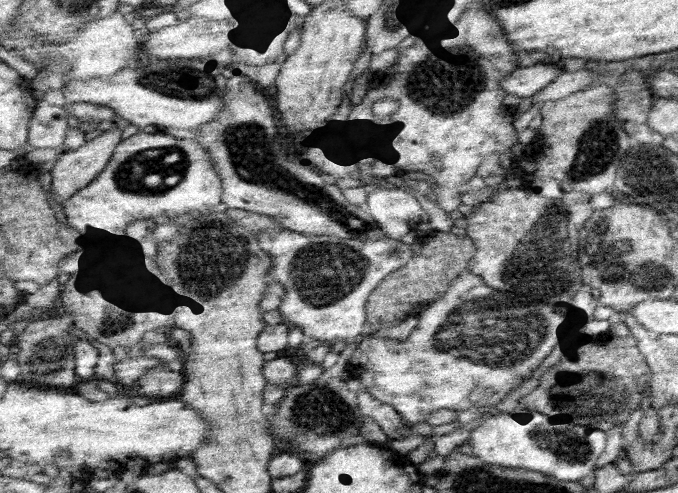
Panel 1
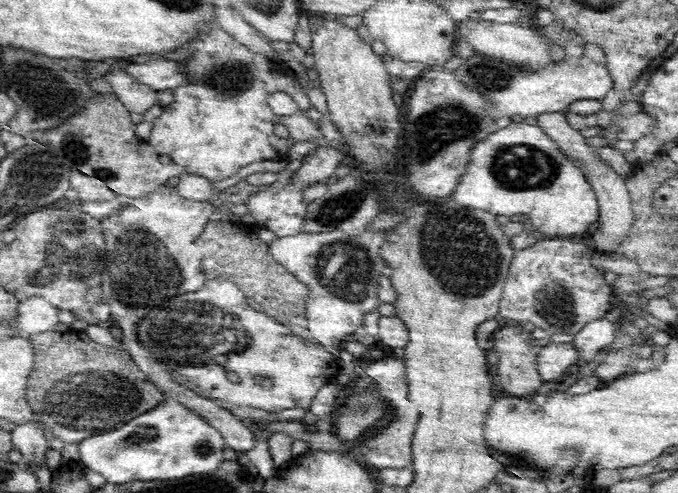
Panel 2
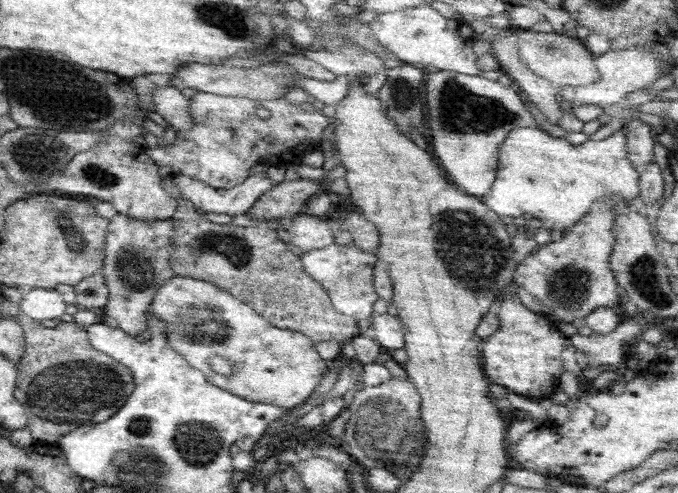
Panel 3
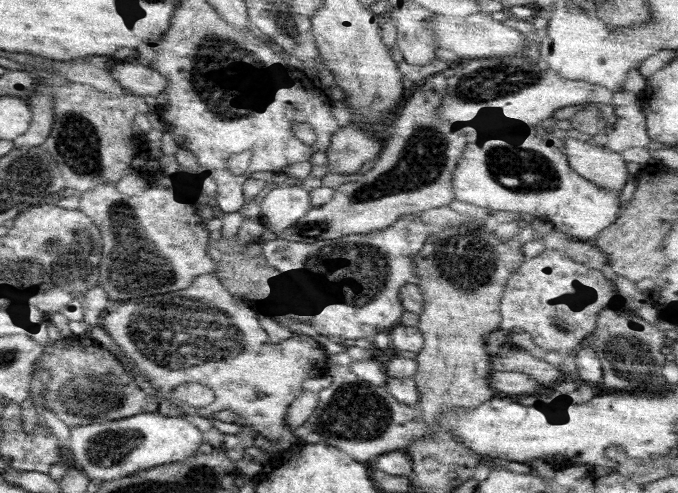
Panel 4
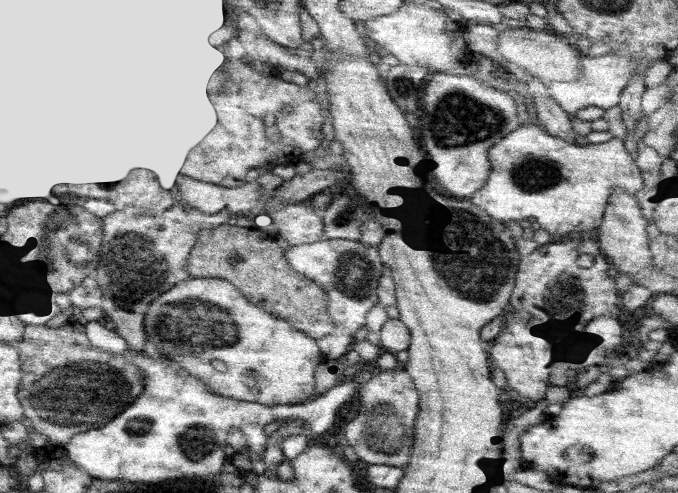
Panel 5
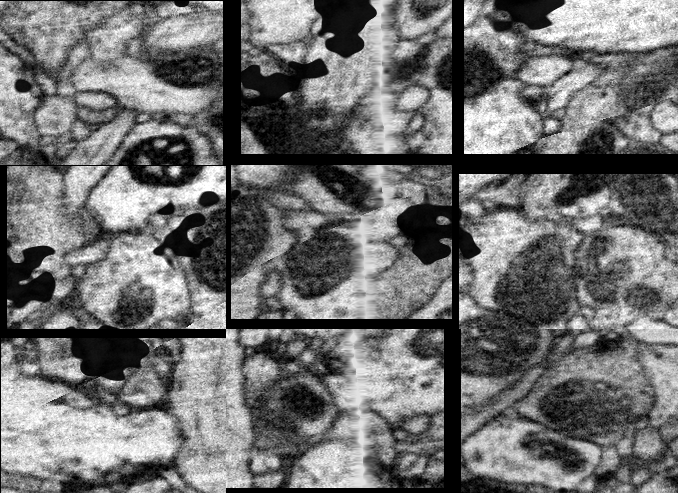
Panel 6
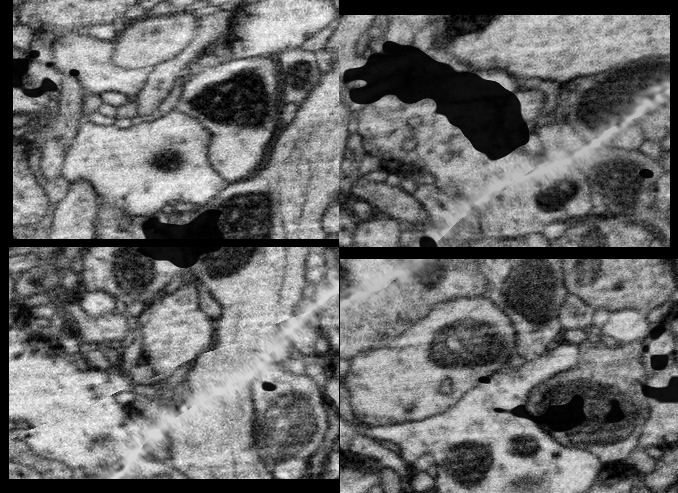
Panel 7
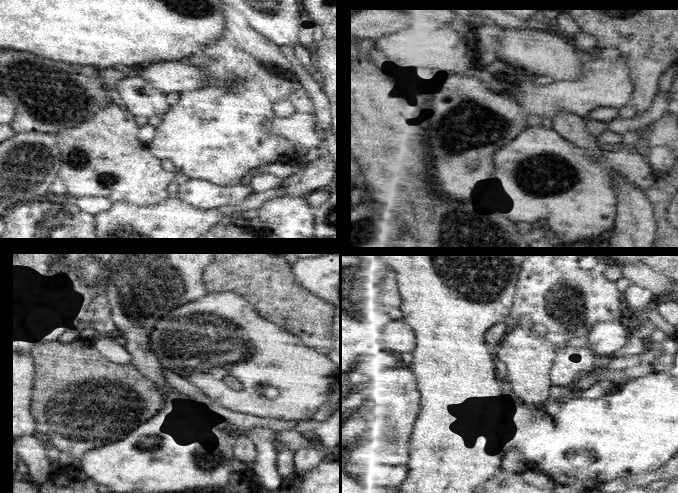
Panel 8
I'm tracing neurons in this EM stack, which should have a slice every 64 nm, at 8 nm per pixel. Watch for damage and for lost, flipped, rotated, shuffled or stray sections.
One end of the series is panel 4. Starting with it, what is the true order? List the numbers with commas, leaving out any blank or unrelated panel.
4, 1, 6, 2, 8, 5, 7, 3

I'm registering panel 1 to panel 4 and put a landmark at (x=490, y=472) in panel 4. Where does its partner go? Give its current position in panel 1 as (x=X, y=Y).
(x=187, y=472)

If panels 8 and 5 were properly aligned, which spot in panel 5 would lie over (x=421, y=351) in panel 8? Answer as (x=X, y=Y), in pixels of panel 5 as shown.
(x=418, y=350)

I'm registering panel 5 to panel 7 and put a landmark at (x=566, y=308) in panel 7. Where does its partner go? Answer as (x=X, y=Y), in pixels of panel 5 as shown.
(x=98, y=288)

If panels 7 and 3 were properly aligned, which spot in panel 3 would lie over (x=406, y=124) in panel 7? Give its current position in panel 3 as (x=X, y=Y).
(x=276, y=118)

